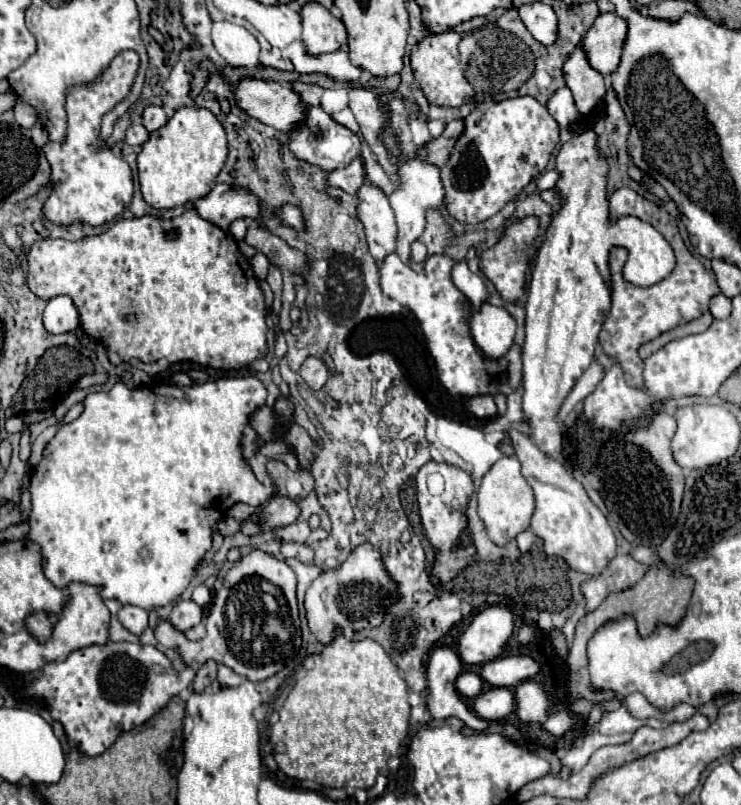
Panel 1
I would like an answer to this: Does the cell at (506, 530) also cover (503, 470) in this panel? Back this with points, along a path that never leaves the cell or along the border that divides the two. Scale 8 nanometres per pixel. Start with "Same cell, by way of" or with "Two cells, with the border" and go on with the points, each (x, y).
Same cell, by way of (504, 516)

